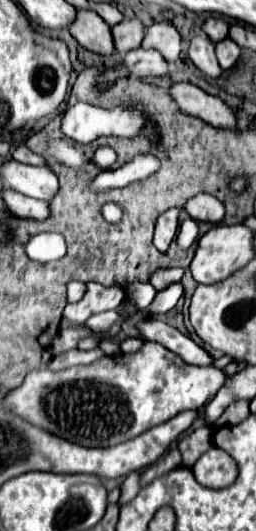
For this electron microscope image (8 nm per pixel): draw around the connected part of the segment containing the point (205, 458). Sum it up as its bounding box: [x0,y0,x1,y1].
[193,447,237,489]

